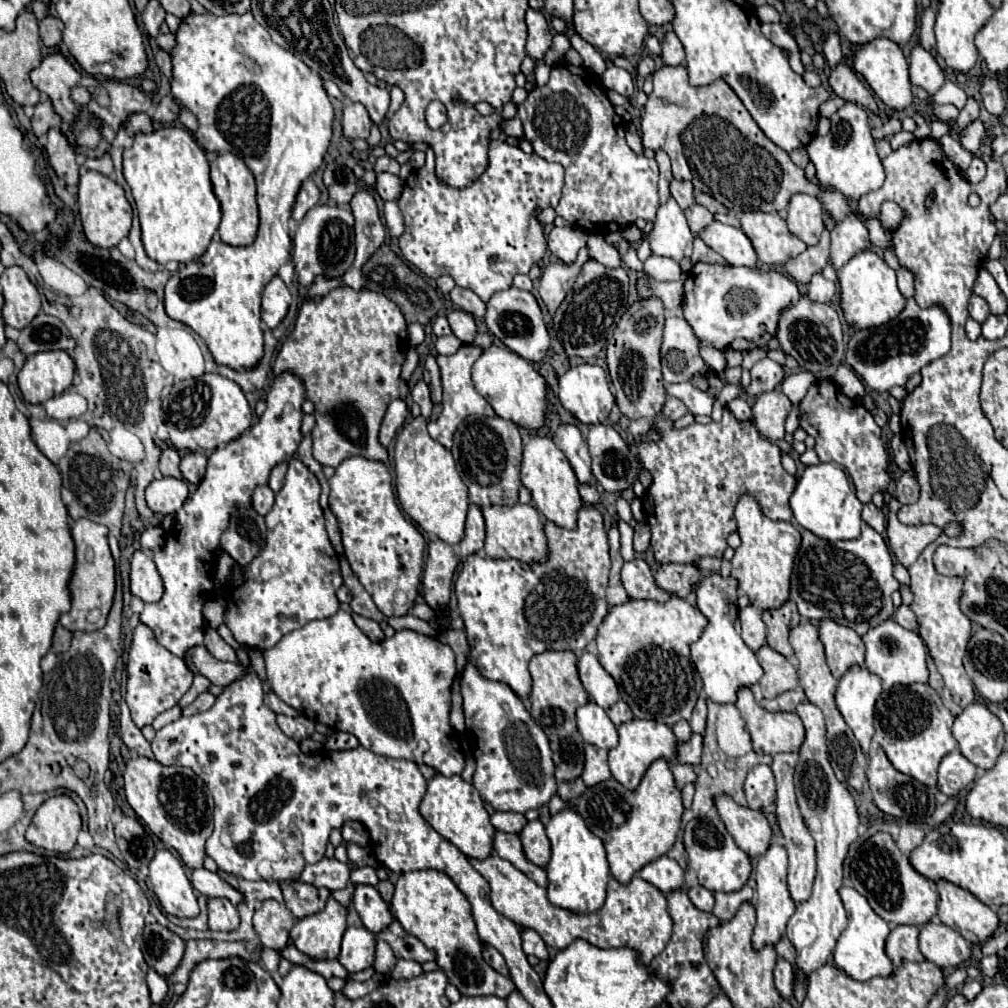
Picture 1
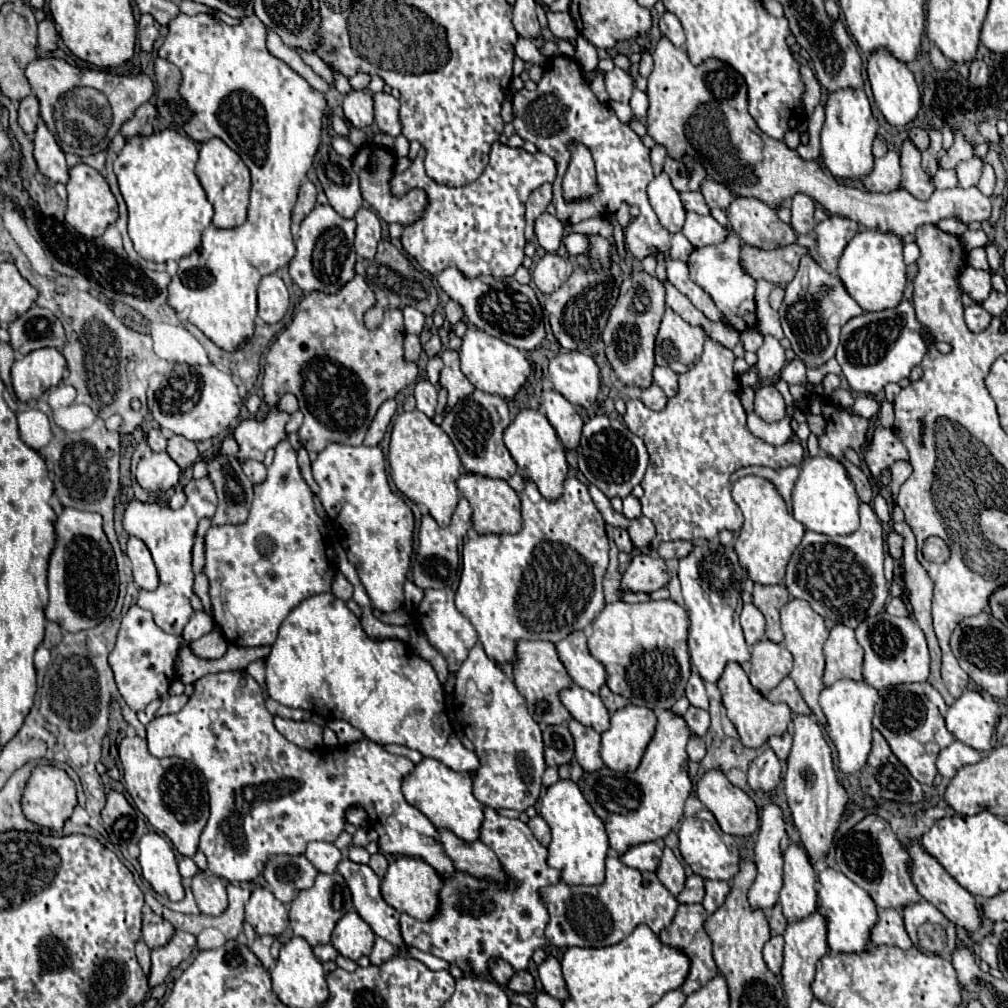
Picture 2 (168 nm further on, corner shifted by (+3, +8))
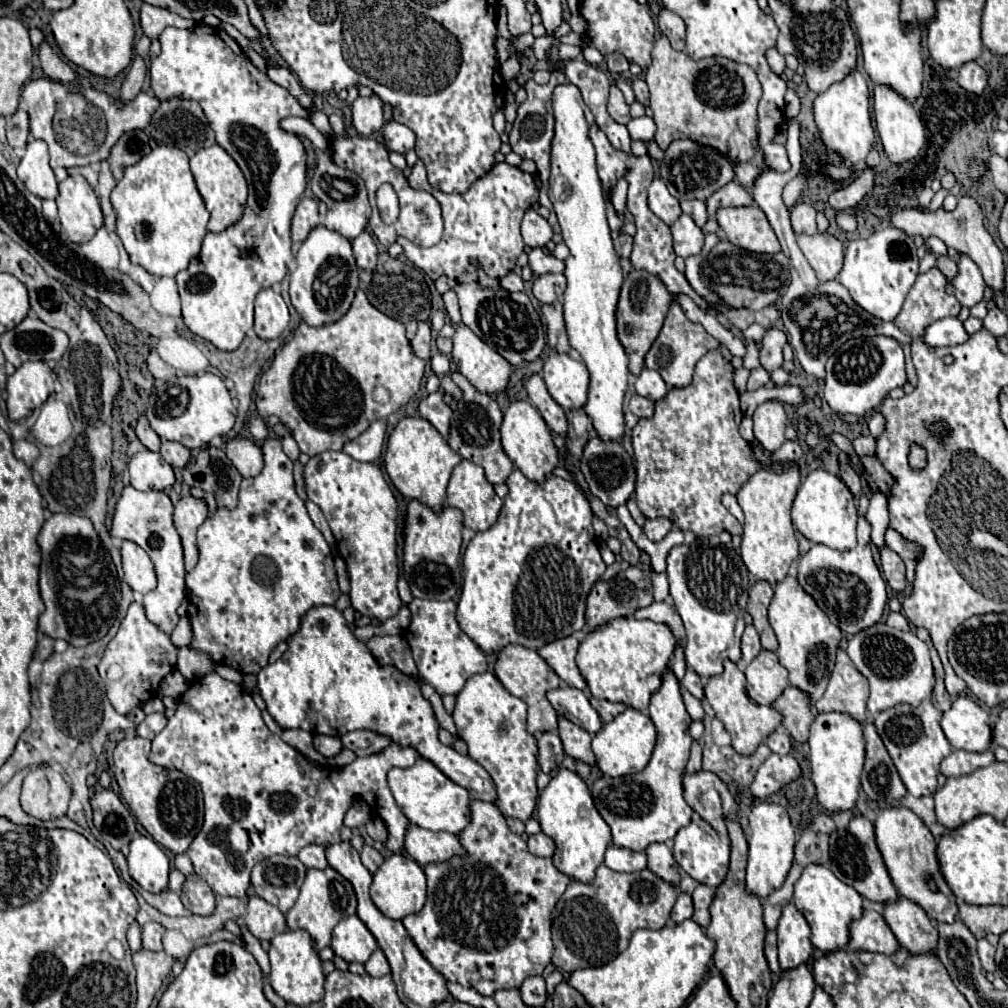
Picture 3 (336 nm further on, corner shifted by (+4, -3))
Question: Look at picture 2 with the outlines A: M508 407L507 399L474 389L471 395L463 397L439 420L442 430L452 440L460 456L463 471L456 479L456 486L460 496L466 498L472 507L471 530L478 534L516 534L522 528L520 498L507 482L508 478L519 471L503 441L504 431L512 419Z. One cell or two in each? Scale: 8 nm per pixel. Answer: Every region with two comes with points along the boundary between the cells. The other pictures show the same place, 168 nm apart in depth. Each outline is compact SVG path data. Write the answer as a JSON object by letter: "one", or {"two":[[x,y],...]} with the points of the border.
{"A":{"two":[[463,471],[471,471],[480,475],[506,480]]}}

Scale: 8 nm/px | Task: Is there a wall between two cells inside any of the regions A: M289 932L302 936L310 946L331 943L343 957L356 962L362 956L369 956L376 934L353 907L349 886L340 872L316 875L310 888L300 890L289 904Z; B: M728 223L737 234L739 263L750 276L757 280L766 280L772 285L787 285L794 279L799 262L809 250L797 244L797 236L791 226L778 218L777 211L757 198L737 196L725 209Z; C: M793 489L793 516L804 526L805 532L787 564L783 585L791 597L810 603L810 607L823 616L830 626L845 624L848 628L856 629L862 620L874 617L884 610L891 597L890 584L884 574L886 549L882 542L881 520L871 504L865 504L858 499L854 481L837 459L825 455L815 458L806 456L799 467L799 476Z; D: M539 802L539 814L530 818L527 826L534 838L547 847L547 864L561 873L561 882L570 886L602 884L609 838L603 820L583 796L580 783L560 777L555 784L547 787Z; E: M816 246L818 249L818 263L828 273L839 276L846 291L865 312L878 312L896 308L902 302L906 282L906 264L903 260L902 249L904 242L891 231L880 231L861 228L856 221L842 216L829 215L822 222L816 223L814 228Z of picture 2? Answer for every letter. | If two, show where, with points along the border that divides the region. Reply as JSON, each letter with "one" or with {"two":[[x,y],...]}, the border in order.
{"A":{"two":[[354,908],[348,911],[335,924],[330,935],[331,942]]},"B":{"two":[[741,242],[764,249],[772,249],[779,245],[795,243]]},"C":{"two":[[861,502],[857,510],[858,527],[847,535],[828,535],[811,529],[805,529]]},"D":{"two":[[538,815],[549,827],[550,843],[546,846]]},"E":{"two":[[860,227],[845,245],[836,267],[836,273]]}}

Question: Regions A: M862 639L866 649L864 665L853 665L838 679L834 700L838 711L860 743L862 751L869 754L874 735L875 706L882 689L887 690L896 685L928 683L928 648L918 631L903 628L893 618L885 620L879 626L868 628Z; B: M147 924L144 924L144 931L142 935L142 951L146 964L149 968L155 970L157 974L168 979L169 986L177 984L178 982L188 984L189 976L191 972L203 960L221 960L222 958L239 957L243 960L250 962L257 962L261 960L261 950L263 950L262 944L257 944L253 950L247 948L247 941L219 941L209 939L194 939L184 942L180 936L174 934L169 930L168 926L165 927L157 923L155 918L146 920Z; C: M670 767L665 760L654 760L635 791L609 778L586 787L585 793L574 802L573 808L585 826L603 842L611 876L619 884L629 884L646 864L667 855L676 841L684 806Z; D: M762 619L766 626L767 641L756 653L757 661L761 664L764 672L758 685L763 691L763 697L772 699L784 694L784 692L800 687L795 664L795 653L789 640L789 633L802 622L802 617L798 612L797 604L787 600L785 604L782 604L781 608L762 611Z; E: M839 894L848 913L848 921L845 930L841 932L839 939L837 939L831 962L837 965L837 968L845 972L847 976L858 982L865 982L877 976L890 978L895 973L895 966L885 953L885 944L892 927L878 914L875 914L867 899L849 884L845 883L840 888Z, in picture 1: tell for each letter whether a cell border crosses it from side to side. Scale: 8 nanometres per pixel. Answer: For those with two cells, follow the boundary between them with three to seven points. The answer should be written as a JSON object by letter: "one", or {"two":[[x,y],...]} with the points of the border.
{"A":{"two":[[864,664],[880,678],[882,688]]},"B":{"two":[[186,943],[180,962],[168,978]]},"C":"one","D":{"two":[[766,642],[780,653],[794,662]]},"E":"one"}

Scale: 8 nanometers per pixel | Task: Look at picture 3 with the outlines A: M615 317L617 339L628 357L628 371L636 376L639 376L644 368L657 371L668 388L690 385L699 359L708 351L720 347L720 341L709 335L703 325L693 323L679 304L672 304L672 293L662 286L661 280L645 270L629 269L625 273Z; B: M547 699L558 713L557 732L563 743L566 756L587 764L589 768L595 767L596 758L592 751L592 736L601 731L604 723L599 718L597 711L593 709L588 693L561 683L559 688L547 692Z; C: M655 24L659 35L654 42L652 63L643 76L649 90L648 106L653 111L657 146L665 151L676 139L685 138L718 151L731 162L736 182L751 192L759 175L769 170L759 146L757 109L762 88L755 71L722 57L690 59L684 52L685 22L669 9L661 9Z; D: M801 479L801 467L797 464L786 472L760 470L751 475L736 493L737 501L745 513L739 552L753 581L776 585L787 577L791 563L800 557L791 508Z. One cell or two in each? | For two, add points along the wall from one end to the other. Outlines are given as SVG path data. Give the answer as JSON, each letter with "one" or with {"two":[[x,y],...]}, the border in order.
{"A":{"two":[[671,303],[661,324],[660,331],[644,356],[645,367]]},"B":{"two":[[558,715],[561,714],[581,726],[591,736]]},"C":{"two":[[659,35],[663,35],[674,48],[683,52]]},"D":"one"}

